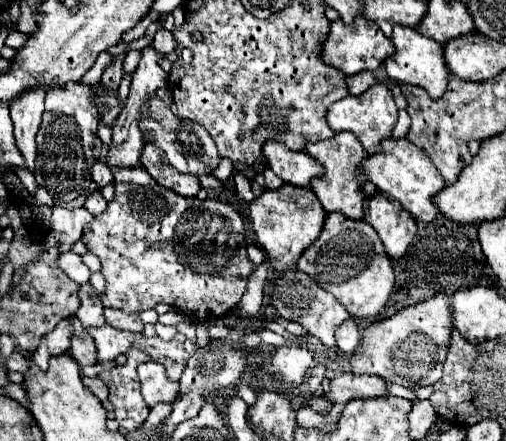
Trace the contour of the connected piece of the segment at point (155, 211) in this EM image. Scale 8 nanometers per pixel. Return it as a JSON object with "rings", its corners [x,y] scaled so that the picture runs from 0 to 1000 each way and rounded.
{"rings":[[[283,374],[219,379],[219,388],[231,442],[211,460],[211,474],[168,515],[164,528],[164,551],[196,583],[200,619],[211,642],[211,664],[200,673],[200,687],[251,710],[279,710],[322,683],[377,719],[385,732],[417,732],[460,705],[484,660],[492,619],[504,610],[488,583],[484,519],[472,483],[441,456],[393,456],[389,447],[374,451],[334,433],[306,415]]]}

